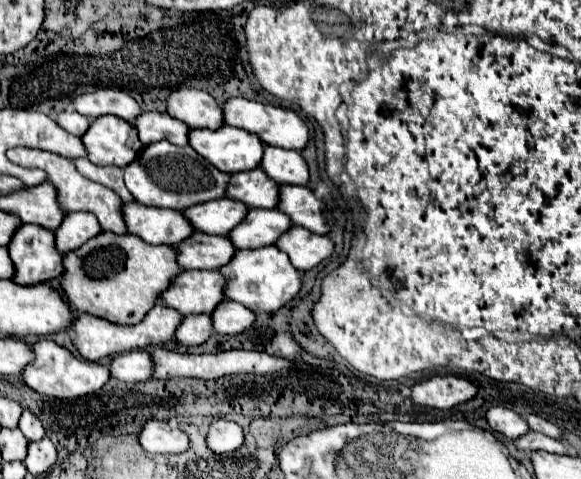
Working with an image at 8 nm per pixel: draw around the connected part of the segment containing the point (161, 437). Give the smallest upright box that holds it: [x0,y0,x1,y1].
[140,419,188,453]

